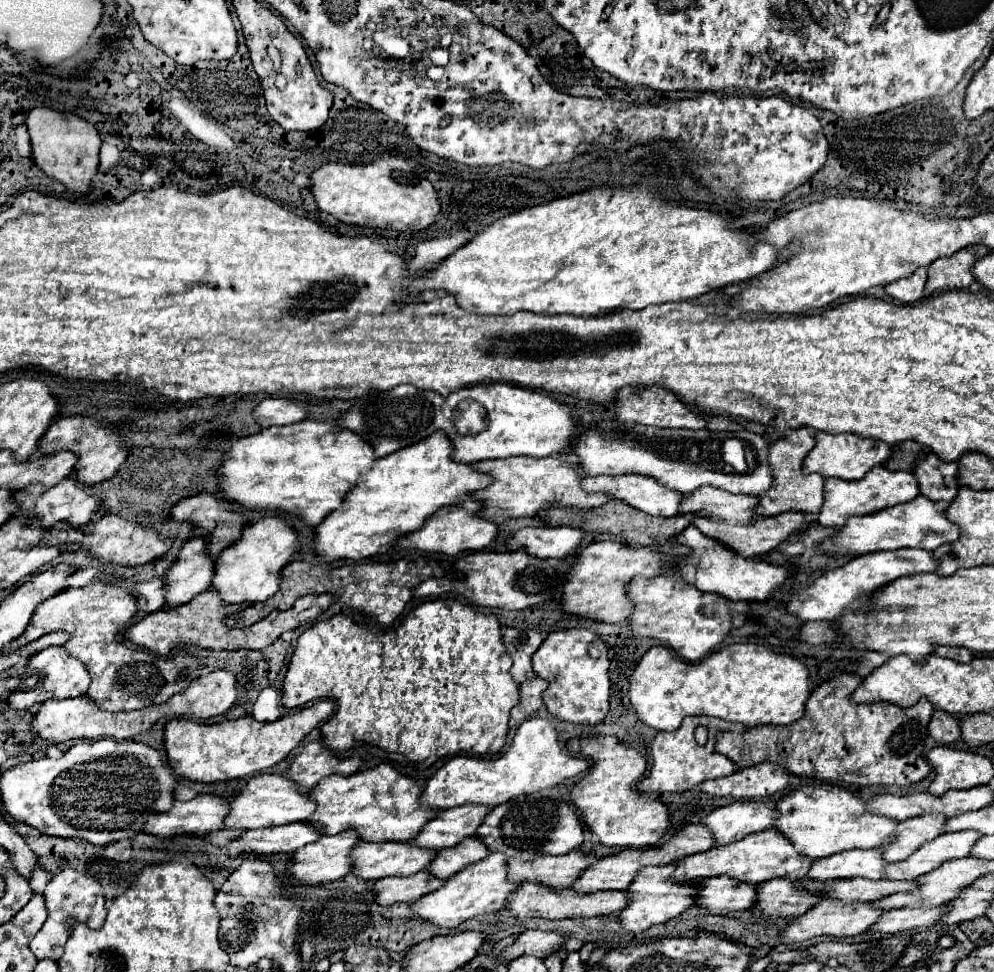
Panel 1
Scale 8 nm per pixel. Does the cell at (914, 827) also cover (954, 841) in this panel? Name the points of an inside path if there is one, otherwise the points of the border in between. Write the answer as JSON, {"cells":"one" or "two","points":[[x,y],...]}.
{"cells":"two","points":[[888,863],[908,860],[921,846],[937,839],[937,836],[941,836],[944,833]]}

